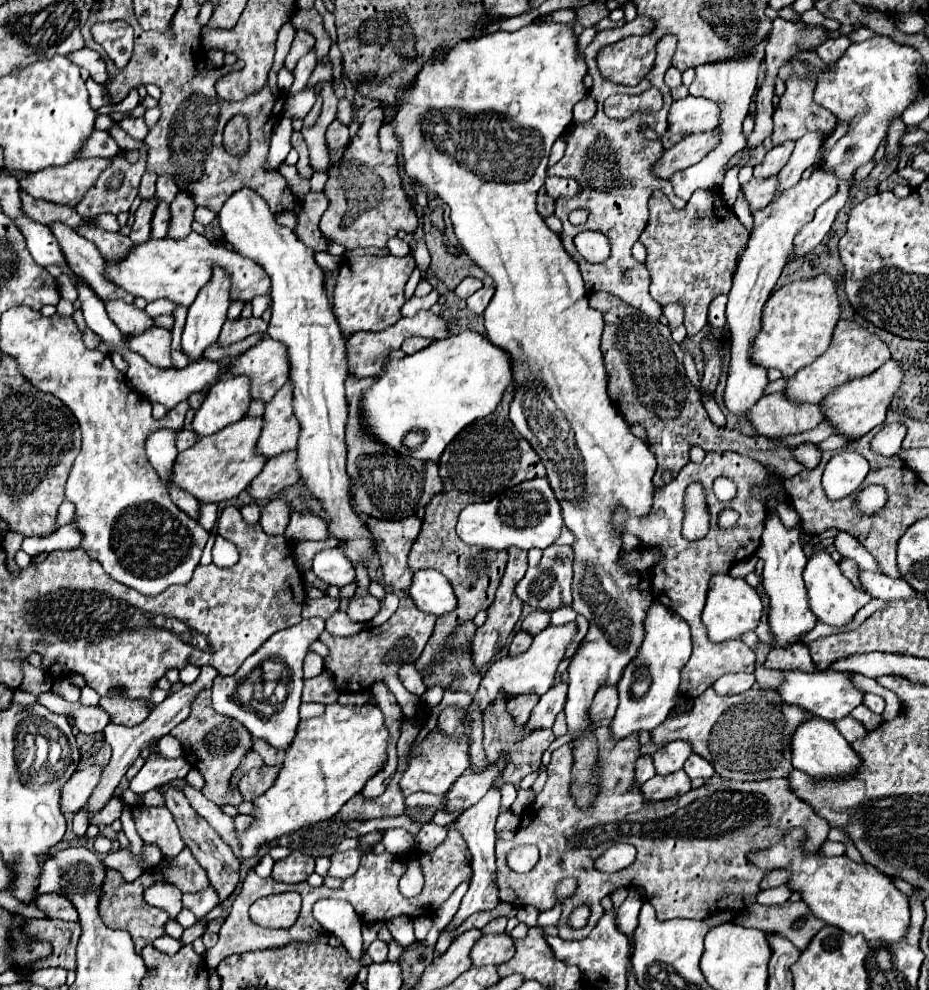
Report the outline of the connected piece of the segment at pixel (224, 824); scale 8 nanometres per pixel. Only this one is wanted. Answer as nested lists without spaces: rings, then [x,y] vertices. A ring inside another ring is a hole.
[[[186,784],[186,786],[182,788],[182,792],[186,794],[190,806],[220,834],[220,838],[222,838],[226,844],[230,844],[230,848],[232,848],[234,852],[240,852],[240,844],[238,844],[238,840],[236,840],[236,830],[234,830],[232,818],[226,816],[214,802],[206,800],[200,790],[196,790],[196,788],[192,788],[192,786]]]

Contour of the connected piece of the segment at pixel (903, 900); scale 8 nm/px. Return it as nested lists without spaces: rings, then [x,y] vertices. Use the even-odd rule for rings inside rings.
[[[794,828],[776,846],[756,850],[750,854],[750,862],[760,870],[788,870],[788,888],[800,892],[816,918],[836,926],[848,934],[864,934],[868,940],[898,942],[904,938],[910,924],[908,898],[894,886],[892,878],[876,870],[874,866],[860,864],[848,856],[828,858],[820,850],[808,852],[804,848],[806,832]]]

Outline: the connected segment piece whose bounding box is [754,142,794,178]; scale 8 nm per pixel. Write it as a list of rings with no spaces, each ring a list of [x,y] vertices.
[[[784,142],[776,148],[772,148],[766,158],[754,166],[754,176],[760,176],[760,178],[770,178],[770,176],[776,176],[780,172],[780,168],[788,162],[790,154],[792,154],[792,148],[794,148],[794,142]]]

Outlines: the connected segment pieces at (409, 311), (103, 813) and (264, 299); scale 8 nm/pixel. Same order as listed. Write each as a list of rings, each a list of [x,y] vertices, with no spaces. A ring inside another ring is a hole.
[[[432,290],[428,296],[424,296],[424,298],[416,298],[416,296],[412,296],[410,300],[406,300],[404,302],[404,306],[400,308],[402,312],[402,316],[414,316],[414,314],[418,314],[420,310],[428,310],[428,308],[432,308],[432,304],[436,304],[440,300],[440,294],[436,292],[436,290]]]
[[[114,796],[98,814],[94,814],[92,816],[92,824],[96,824],[96,826],[100,826],[100,824],[112,824],[114,820],[118,820],[120,818],[120,812],[122,812],[122,804],[120,804],[120,800]]]
[[[270,295],[257,296],[251,301],[252,305],[252,316],[260,318],[264,311],[270,306],[271,297]]]

